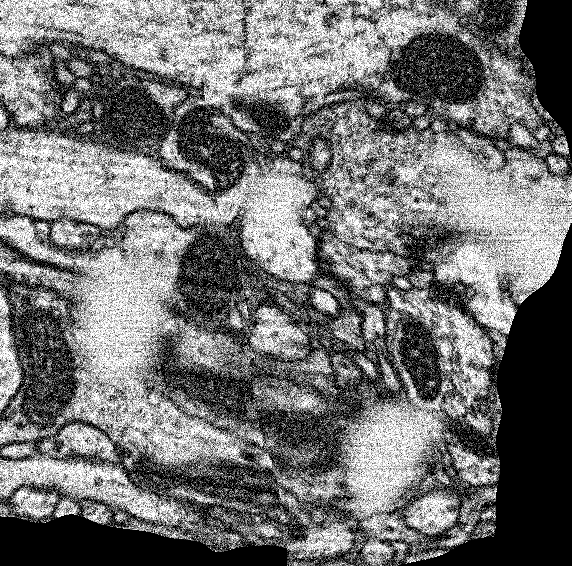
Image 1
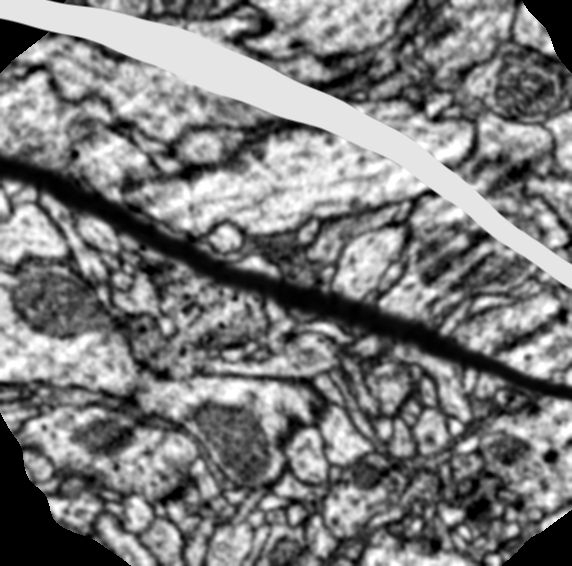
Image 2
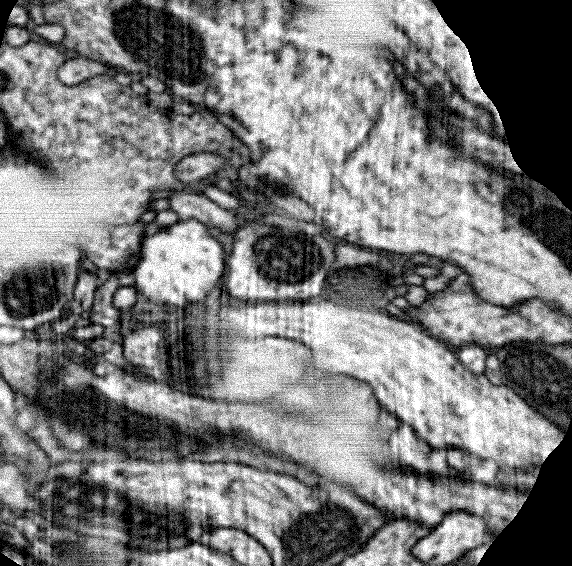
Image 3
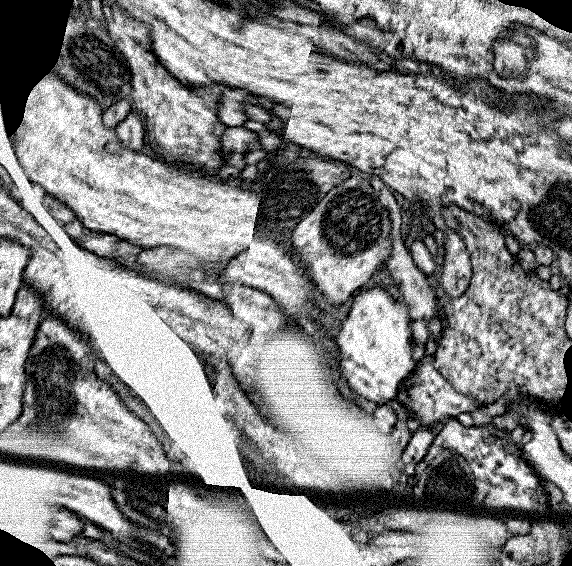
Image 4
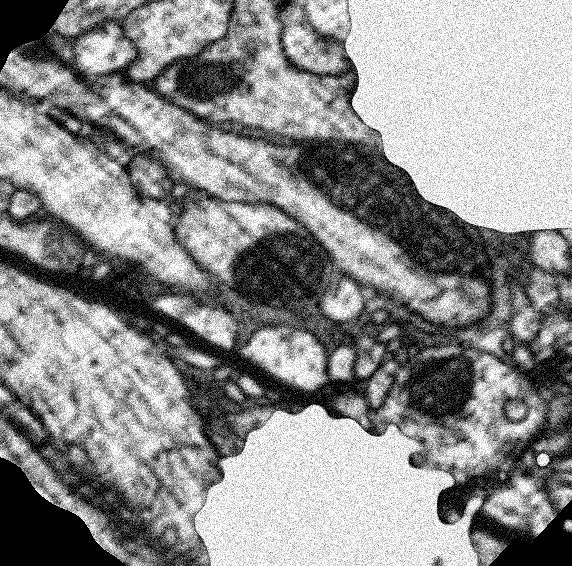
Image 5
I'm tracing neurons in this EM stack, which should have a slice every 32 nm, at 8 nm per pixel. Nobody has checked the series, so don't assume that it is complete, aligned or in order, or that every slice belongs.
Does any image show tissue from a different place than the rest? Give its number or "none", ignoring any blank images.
2

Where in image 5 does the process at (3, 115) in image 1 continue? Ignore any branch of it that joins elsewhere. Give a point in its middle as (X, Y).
(23, 204)

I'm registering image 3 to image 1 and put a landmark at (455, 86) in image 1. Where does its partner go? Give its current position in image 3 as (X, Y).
(133, 40)

